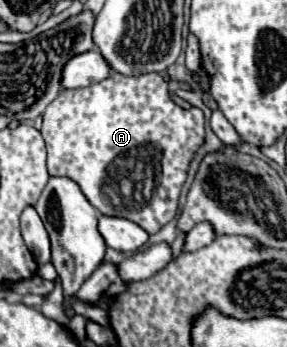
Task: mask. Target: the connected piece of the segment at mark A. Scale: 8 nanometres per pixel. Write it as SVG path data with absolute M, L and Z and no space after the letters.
M111 73L109 79L81 89L63 89L43 113L41 135L47 145L51 177L69 177L79 185L89 203L105 215L135 221L147 233L157 233L175 219L179 195L195 151L205 143L205 117L199 107L181 109L169 93L169 83L159 73L127 77Z

